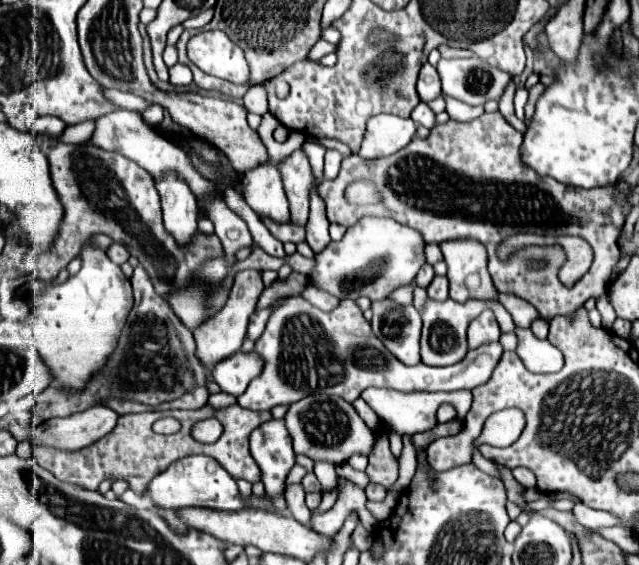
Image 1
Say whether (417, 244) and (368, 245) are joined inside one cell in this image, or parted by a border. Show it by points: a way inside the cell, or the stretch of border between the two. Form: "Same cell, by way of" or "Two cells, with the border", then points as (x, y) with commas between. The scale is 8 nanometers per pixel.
Same cell, by way of (392, 245)

